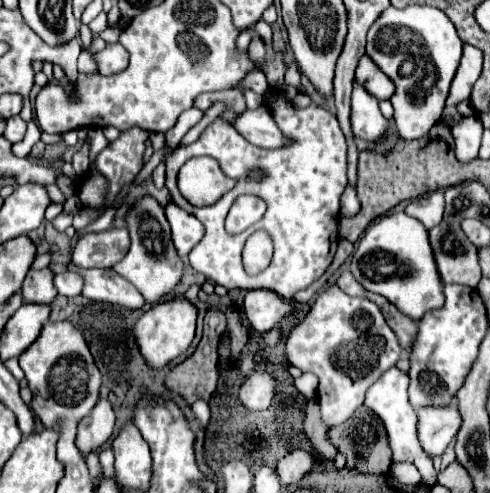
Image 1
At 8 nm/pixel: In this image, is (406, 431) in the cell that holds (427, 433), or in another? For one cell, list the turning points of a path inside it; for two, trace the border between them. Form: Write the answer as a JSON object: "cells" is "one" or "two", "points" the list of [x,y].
{"cells":"two","points":[[417,411],[417,439],[419,440],[420,446],[422,447],[422,450],[424,450],[425,455],[428,455],[429,459],[432,459]]}

